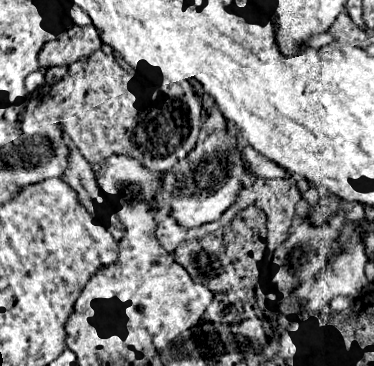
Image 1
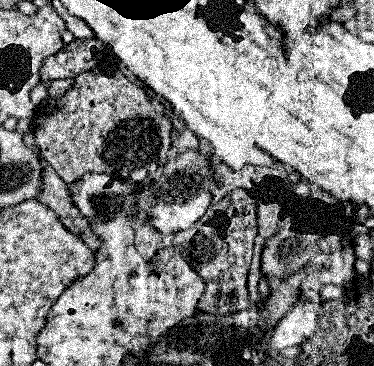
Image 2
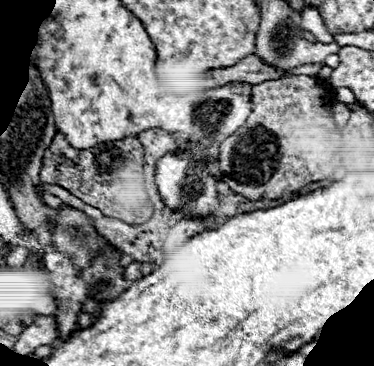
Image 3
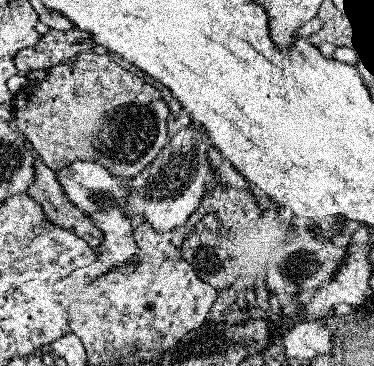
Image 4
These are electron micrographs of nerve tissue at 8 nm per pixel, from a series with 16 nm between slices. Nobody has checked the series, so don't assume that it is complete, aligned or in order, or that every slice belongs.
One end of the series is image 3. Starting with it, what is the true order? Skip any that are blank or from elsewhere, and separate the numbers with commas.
3, 2, 1, 4

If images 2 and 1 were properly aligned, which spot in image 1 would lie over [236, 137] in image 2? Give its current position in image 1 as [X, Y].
[261, 118]

